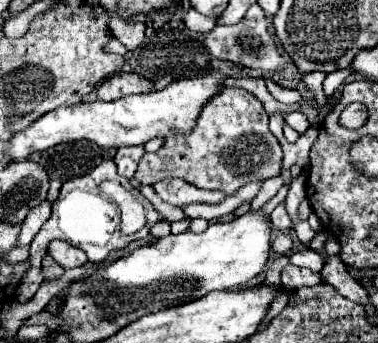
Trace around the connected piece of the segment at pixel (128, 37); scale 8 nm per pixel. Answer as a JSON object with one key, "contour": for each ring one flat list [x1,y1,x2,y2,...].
{"contour":[[121,22,121,26,117,28,117,24,111,24,115,38,125,44,129,50,135,50,143,38,145,38,145,24,143,22]]}

